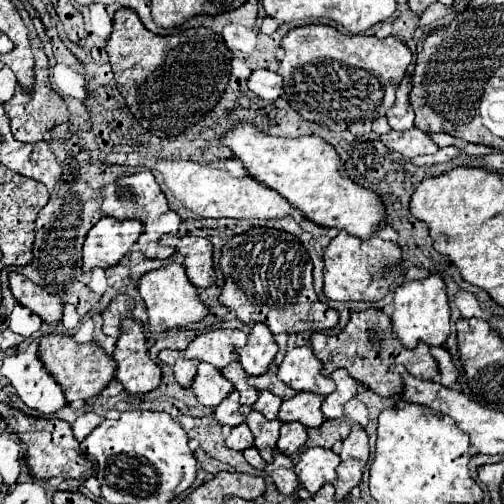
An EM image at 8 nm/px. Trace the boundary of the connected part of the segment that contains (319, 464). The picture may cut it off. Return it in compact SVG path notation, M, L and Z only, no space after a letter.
M308 448L300 454L296 462L296 474L302 486L314 494L326 482L336 480L336 466L340 464L340 456L328 448Z

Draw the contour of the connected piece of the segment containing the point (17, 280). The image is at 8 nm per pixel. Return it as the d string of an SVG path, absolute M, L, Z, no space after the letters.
M16 272L8 274L10 290L18 304L30 308L34 314L38 314L44 322L56 324L62 318L62 300L54 294L48 294L44 288L36 286L26 276L20 276Z

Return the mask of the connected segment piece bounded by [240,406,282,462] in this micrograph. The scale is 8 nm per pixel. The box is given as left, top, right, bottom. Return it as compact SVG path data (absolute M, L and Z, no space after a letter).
M242 406L240 410L244 412L246 424L252 430L254 446L260 450L260 456L266 462L272 462L272 450L276 446L278 430L280 430L282 422L280 420L266 420L260 412L256 412L254 408L248 408L248 406Z

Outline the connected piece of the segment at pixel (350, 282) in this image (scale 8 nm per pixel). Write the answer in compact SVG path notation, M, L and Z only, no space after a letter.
M338 232L324 250L324 294L328 300L364 300L374 302L384 298L390 288L402 284L402 250L396 242L386 242L378 236L360 240L348 232Z

